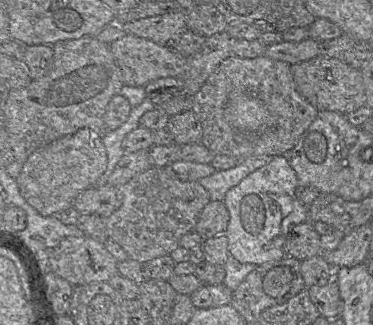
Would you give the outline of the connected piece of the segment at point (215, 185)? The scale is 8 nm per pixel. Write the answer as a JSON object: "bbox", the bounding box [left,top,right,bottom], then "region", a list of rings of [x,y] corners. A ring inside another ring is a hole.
{"bbox":[199,157,273,201],"region":[[[256,157],[239,161],[235,167],[215,171],[199,183],[208,192],[210,201],[224,201],[226,193],[247,175],[266,165],[273,157]]]}

